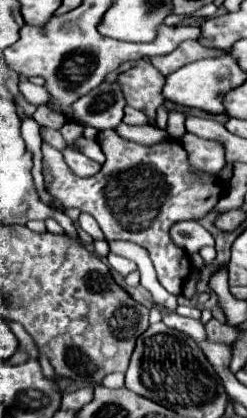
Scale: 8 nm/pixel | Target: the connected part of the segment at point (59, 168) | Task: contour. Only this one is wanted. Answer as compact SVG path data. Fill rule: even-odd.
M100 131L98 143L106 153L106 163L100 173L88 179L70 173L62 153L48 143L42 143L42 169L52 175L46 191L66 209L76 207L90 213L104 231L106 241L126 239L146 247L162 287L176 297L182 295L182 285L192 271L192 263L188 253L172 241L168 229L182 219L202 219L208 215L222 197L222 185L212 177L210 189L210 177L192 177L180 141L170 139L146 147L120 137L116 131Z

